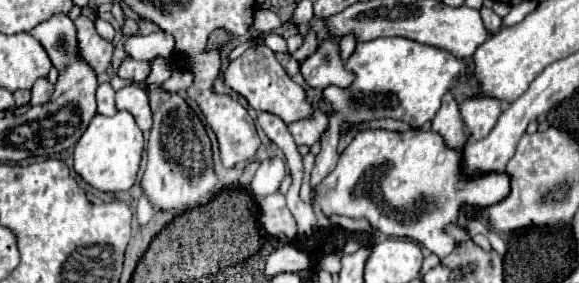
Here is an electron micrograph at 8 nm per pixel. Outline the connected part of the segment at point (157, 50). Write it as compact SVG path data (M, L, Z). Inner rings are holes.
M155 32L149 36L131 36L125 42L125 50L135 60L151 62L155 58L171 58L175 54L175 40L167 32Z

